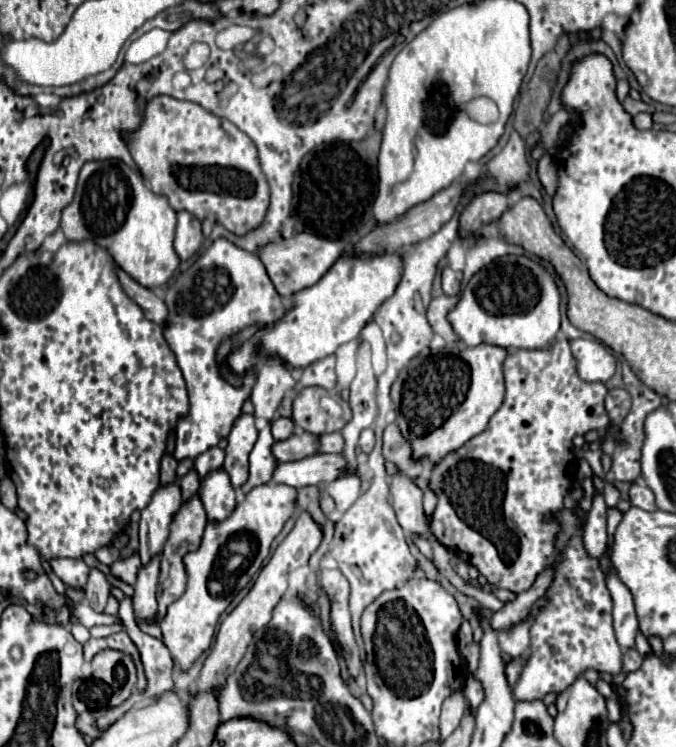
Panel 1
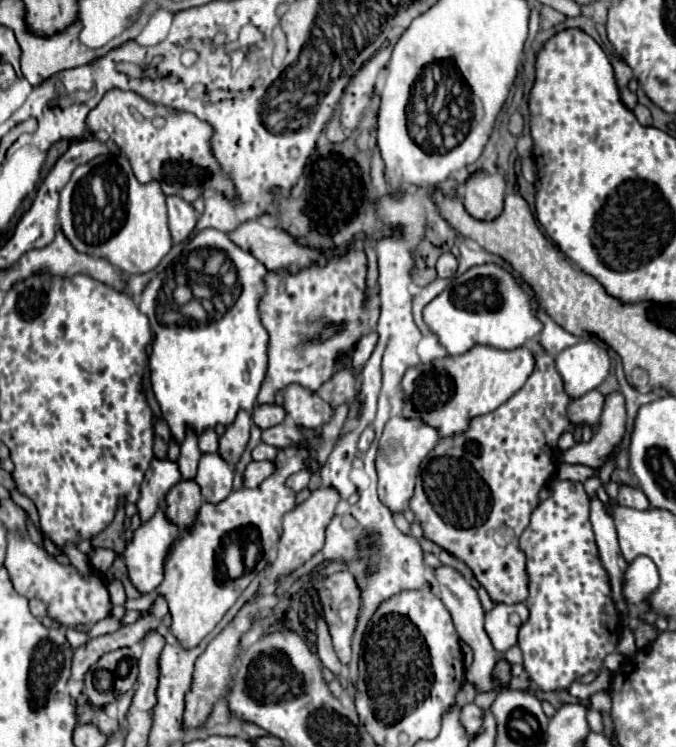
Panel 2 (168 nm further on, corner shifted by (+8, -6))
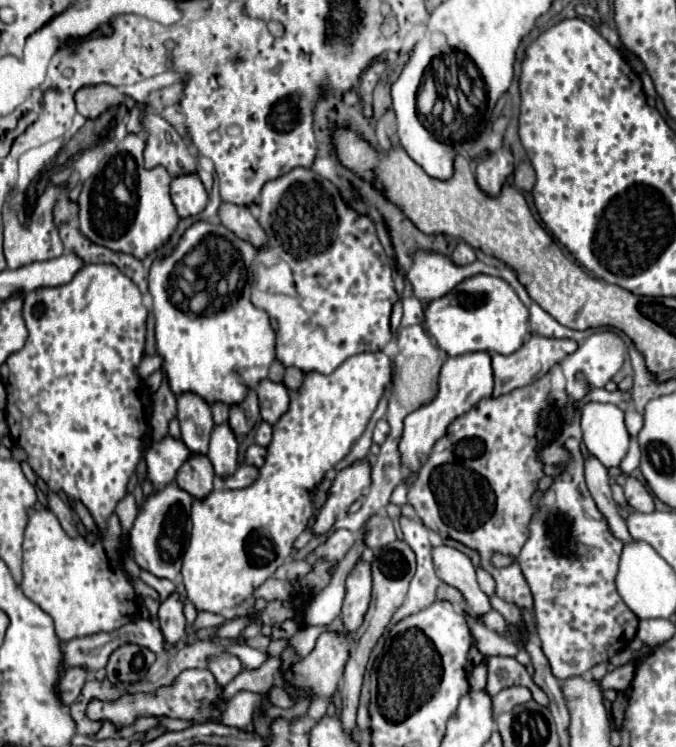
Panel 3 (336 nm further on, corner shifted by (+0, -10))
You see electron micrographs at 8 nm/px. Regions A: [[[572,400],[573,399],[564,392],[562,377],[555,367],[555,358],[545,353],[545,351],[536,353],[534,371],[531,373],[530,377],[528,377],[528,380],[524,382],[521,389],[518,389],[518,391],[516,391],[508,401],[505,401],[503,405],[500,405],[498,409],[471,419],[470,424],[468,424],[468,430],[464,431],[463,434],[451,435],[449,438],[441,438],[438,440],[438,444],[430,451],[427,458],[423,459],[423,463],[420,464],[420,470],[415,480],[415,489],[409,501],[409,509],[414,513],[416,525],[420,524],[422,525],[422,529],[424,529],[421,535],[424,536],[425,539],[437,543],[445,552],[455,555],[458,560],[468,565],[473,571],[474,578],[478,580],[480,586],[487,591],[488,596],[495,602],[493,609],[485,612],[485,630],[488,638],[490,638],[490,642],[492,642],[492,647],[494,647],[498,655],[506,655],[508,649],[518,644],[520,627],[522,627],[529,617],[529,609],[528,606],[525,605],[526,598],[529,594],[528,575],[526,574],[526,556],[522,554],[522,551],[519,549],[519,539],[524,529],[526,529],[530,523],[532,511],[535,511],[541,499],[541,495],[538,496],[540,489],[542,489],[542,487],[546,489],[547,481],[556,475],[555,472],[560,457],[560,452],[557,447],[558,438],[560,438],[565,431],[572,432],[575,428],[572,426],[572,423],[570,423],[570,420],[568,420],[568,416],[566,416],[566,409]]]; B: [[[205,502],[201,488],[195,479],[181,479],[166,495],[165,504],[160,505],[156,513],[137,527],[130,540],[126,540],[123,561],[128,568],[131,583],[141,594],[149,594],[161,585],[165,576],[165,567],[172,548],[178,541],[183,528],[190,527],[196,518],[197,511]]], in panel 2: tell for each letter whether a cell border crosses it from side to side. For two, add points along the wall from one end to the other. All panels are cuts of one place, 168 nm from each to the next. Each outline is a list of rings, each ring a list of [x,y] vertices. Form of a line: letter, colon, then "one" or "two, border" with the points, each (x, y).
A: two, border (524, 602), (498, 602), (495, 604)
B: two, border (165, 504), (164, 510), (166, 515), (182, 528)

